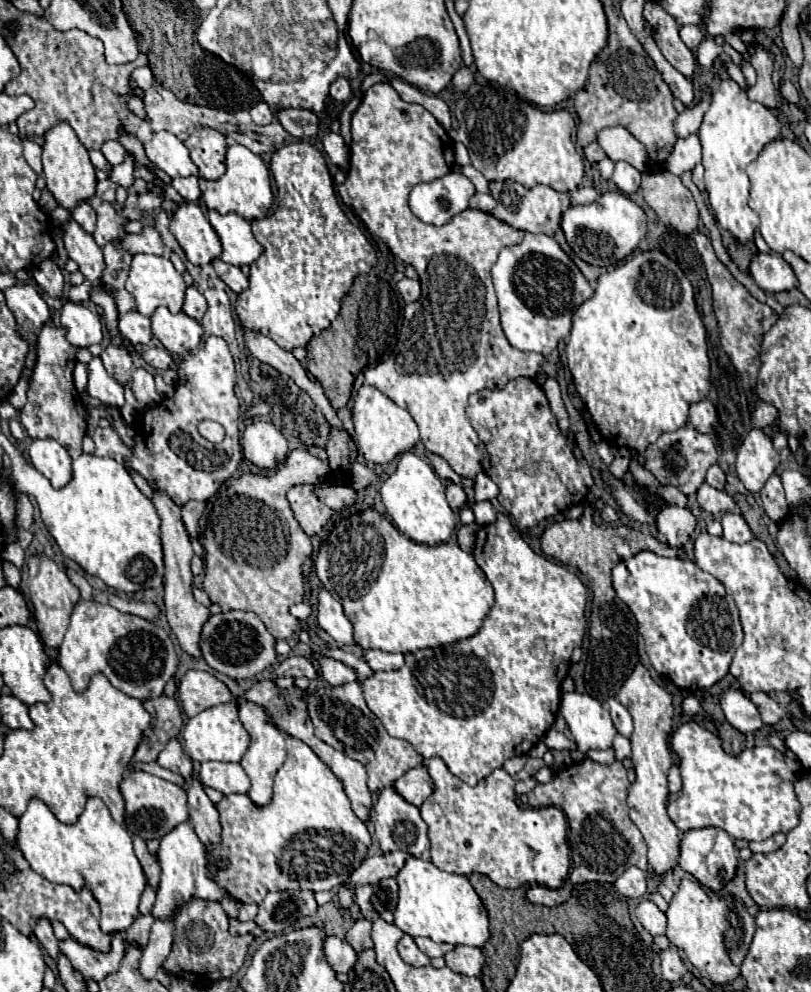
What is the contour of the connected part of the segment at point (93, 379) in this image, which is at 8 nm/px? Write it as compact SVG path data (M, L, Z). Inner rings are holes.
M94 357L94 361L90 361L90 375L88 375L88 393L100 401L104 401L106 405L112 407L122 407L124 405L124 389L118 381L114 381L110 377L110 373L104 369L100 357Z

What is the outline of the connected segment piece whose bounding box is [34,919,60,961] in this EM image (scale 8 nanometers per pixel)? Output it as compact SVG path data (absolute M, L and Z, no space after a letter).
M46 919L36 921L36 925L34 925L34 935L36 935L36 939L40 941L40 945L46 949L46 953L56 961L58 955L60 955L60 947L58 947L58 939L56 939L54 933L52 933L52 925L50 925Z

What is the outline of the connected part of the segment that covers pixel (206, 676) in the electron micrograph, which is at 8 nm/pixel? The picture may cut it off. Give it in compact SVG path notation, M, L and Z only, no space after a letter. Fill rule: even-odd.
M188 671L178 685L178 691L188 717L220 703L238 701L230 689L208 671Z

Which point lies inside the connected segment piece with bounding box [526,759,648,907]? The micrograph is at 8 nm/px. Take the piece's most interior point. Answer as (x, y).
(587, 792)

